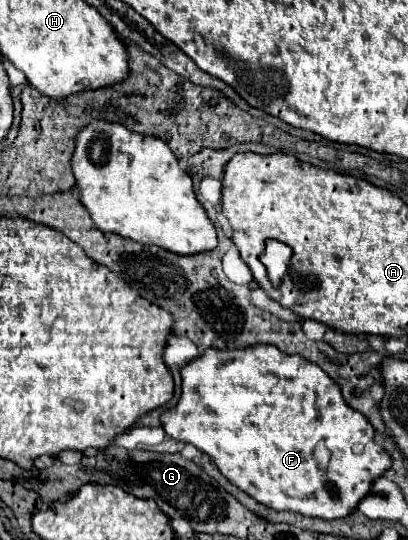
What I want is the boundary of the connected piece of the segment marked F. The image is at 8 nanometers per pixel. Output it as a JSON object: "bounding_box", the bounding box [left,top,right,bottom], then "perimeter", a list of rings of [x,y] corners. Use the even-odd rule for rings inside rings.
{"bounding_box":[162,344,392,520],"perimeter":[[[258,344],[258,346],[250,346],[250,348],[242,348],[242,350],[216,350],[210,348],[206,350],[200,358],[192,360],[190,364],[186,364],[182,368],[182,396],[176,408],[168,410],[162,414],[162,426],[166,430],[168,436],[172,436],[174,440],[180,442],[190,442],[194,444],[198,450],[206,452],[212,462],[218,466],[218,470],[240,490],[244,490],[246,494],[250,494],[256,502],[274,508],[274,510],[292,510],[304,516],[316,516],[316,518],[324,518],[324,520],[334,520],[334,518],[346,518],[350,516],[356,508],[358,502],[370,494],[372,484],[376,478],[380,478],[390,466],[392,466],[392,458],[390,454],[374,440],[374,428],[368,422],[368,418],[364,414],[360,414],[358,410],[346,406],[338,384],[320,370],[320,366],[308,362],[302,356],[290,356],[286,352],[280,352],[276,346],[266,346],[266,344]]]}

